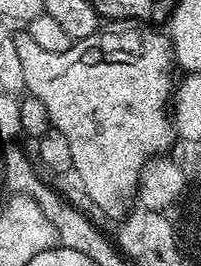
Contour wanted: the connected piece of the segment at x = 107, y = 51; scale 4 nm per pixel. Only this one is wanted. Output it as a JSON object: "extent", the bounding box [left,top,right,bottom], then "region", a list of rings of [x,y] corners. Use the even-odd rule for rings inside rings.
{"extent":[16,23,177,213],"region":[[[111,23],[106,27],[100,28],[99,32],[89,35],[85,39],[72,43],[67,51],[54,52],[47,51],[39,47],[33,41],[29,33],[20,32],[16,36],[17,56],[21,58],[21,68],[25,71],[26,92],[30,96],[41,99],[45,103],[45,111],[49,111],[51,127],[61,131],[65,135],[65,140],[69,143],[69,155],[71,156],[71,169],[79,176],[79,181],[83,184],[83,189],[87,192],[87,197],[99,209],[104,209],[107,213],[119,213],[123,209],[123,204],[127,201],[127,196],[131,197],[136,192],[136,185],[139,181],[139,172],[143,165],[151,158],[166,154],[173,142],[173,117],[169,112],[169,106],[173,101],[173,81],[171,76],[177,73],[177,62],[175,52],[171,49],[171,43],[166,32],[158,33],[159,29],[150,24],[140,23]]]}

